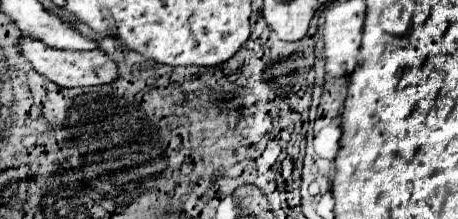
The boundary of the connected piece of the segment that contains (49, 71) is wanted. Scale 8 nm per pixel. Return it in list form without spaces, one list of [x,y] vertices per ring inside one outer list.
[[[21,39],[19,41],[19,49],[21,53],[31,61],[33,69],[41,75],[45,75],[47,79],[51,79],[53,83],[61,85],[61,87],[87,87],[87,85],[105,85],[105,83],[113,83],[117,81],[119,73],[117,73],[117,63],[113,59],[107,57],[105,51],[101,49],[93,49],[93,51],[61,51],[61,49],[53,49],[37,39]]]

